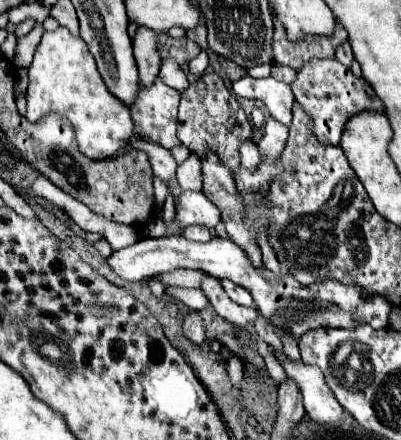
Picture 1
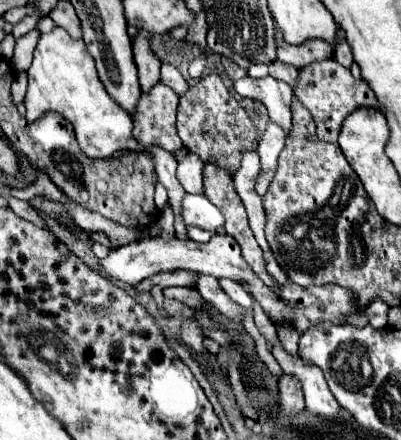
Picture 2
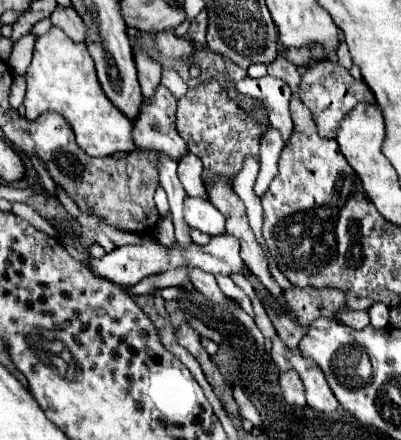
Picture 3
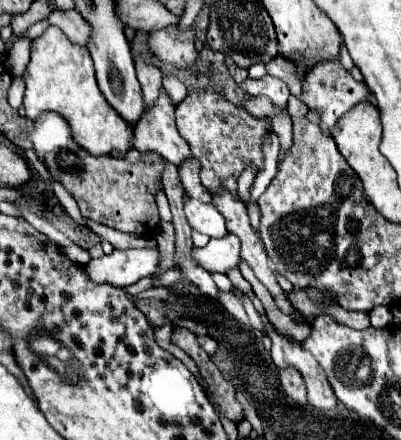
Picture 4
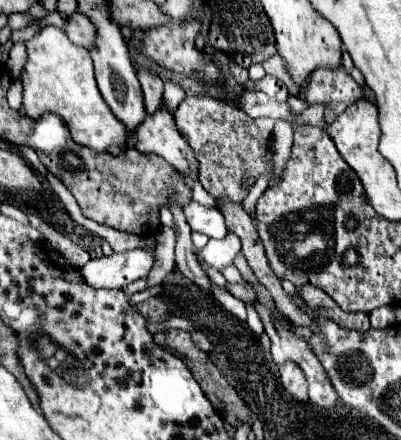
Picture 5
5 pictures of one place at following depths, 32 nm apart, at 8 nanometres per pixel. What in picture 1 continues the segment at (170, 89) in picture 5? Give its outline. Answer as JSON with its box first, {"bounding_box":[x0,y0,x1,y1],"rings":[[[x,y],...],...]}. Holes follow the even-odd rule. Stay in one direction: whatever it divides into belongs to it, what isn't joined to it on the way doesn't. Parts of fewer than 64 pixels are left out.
{"bounding_box":[158,58,188,92],"rings":[[[164,58],[162,60],[162,68],[160,68],[160,74],[158,76],[160,76],[160,80],[164,84],[172,86],[178,92],[184,92],[188,88],[188,78],[186,78],[184,70],[172,58]]]}

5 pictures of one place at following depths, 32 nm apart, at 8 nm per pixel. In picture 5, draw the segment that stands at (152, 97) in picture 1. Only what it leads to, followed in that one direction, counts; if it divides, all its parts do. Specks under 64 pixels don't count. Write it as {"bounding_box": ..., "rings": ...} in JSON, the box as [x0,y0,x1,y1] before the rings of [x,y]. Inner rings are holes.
{"bounding_box":[134,100,198,176],"rings":[[[164,100],[154,114],[146,114],[144,122],[134,130],[134,136],[136,150],[146,154],[154,152],[162,156],[168,164],[172,164],[178,172],[188,172],[190,176],[196,176],[198,162],[194,158],[194,152],[180,136],[174,124],[174,114],[168,110]]]}

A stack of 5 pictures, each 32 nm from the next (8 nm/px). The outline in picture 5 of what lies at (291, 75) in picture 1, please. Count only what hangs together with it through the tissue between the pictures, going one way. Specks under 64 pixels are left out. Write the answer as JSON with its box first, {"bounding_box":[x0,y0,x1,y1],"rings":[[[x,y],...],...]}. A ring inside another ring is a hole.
{"bounding_box":[264,54,300,96],"rings":[[[278,54],[264,62],[264,70],[266,70],[266,74],[270,74],[270,76],[274,76],[274,78],[282,80],[282,82],[288,86],[290,94],[300,96],[300,86],[292,80],[292,76],[288,76],[288,70],[284,70],[284,60],[280,60],[280,56],[278,56]]]}

